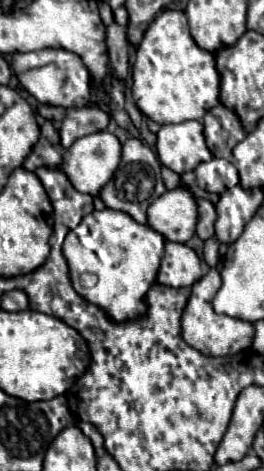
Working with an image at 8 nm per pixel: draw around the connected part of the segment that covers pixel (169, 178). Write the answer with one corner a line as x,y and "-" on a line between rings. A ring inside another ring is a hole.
162,166
162,180
164,180
164,184
166,184
166,188
168,188
168,190
178,188
178,186
180,186
180,182
182,182
180,174
176,174
176,172
168,170
166,166

